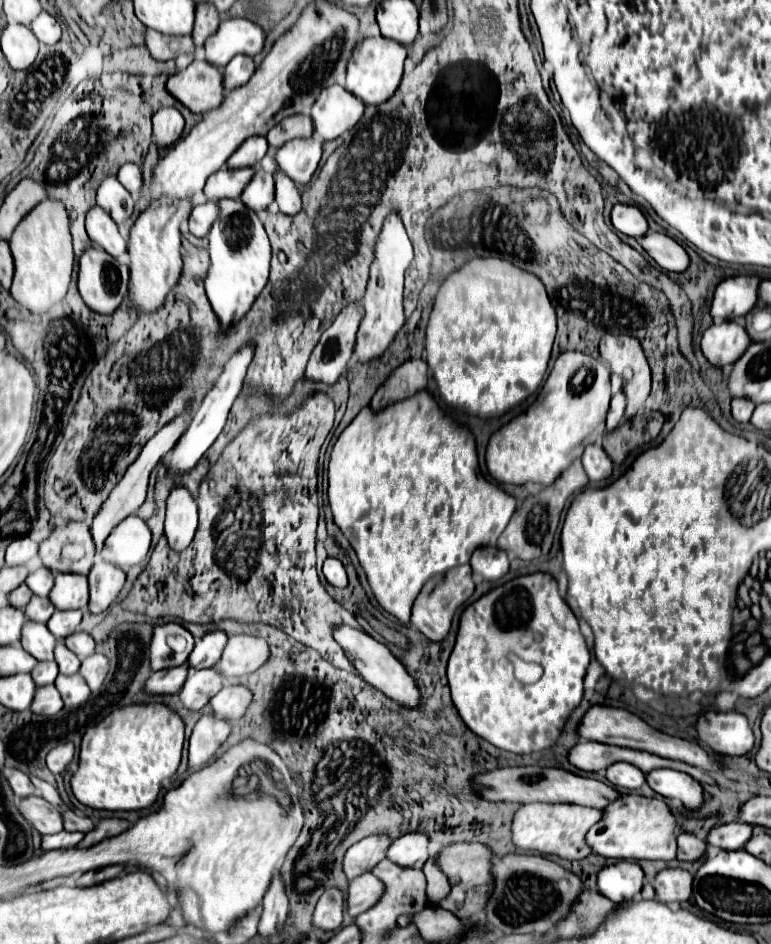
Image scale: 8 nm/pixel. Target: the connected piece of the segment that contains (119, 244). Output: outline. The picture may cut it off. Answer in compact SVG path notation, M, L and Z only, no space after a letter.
M100 206L92 208L92 212L88 212L88 216L86 216L86 232L88 232L88 238L94 244L98 244L104 252L114 256L116 260L128 262L126 240L120 236L116 222Z

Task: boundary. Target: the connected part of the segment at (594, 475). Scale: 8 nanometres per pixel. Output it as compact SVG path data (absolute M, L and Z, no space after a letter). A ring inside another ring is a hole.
M588 444L584 448L582 464L584 464L584 470L586 470L590 482L602 482L602 480L610 478L610 474L612 474L612 460L604 452L604 448L598 444Z

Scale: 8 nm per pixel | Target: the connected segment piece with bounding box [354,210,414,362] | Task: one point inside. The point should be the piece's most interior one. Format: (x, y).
(383, 316)

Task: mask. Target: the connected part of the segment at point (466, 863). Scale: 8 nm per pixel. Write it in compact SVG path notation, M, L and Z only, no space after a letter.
M468 842L468 844L452 844L448 848L444 848L440 852L438 864L440 868L446 872L446 876L450 878L452 884L452 892L438 904L444 910L454 912L456 916L460 916L462 920L472 918L474 914L478 914L480 910L486 908L490 896L492 896L492 888L494 888L494 878L492 878L492 850L486 844L480 842Z

